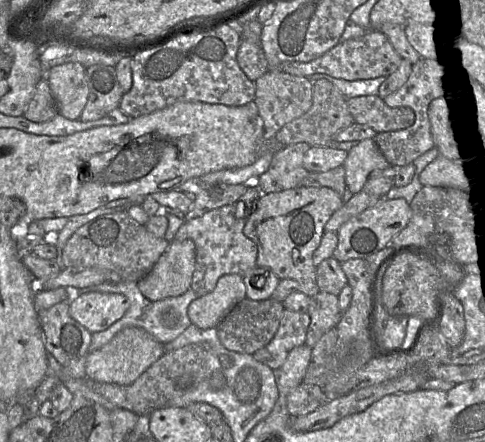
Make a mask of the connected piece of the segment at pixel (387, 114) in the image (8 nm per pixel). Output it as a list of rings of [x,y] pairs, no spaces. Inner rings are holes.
[[[378,95],[346,98],[354,122],[371,127],[376,133],[402,130],[413,125],[415,113],[408,107],[389,107]]]

